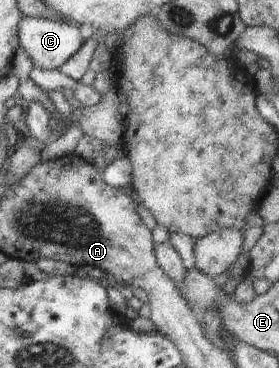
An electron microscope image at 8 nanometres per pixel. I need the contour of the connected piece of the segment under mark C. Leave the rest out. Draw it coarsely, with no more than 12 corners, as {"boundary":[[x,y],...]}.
{"boundary":[[23,16],[19,47],[59,70],[84,42],[79,26]]}

